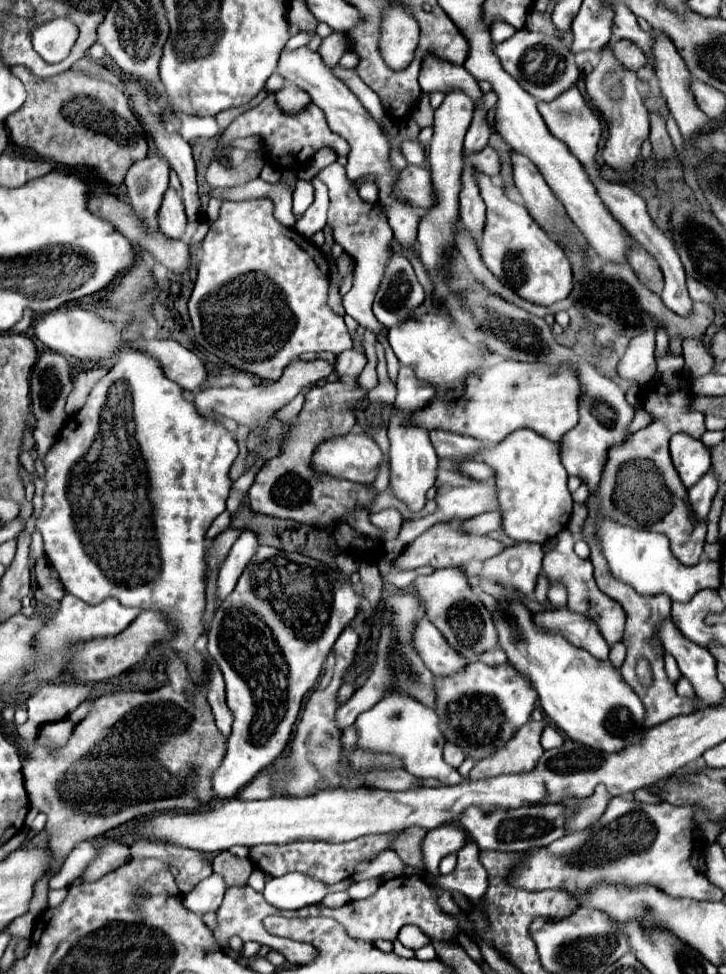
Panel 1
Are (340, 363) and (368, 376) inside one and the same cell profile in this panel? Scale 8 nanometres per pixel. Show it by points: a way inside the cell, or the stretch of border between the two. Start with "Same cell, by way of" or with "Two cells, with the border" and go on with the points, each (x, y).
Two cells, with the border (357, 381), (361, 372), (365, 368), (365, 365), (368, 362), (363, 352)

